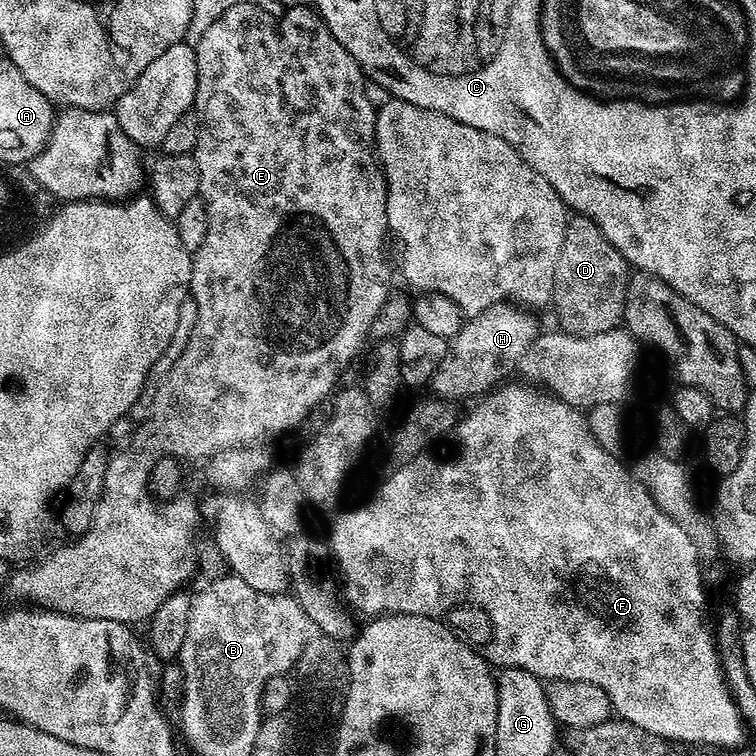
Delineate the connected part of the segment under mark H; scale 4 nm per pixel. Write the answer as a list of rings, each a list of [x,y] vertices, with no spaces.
[[[501,302],[465,319],[458,334],[449,343],[446,358],[442,358],[442,366],[438,366],[432,375],[430,388],[436,391],[433,393],[445,402],[471,401],[503,385],[508,378],[504,376],[517,371],[520,359],[538,335],[535,318],[523,310],[528,311],[515,303]]]

